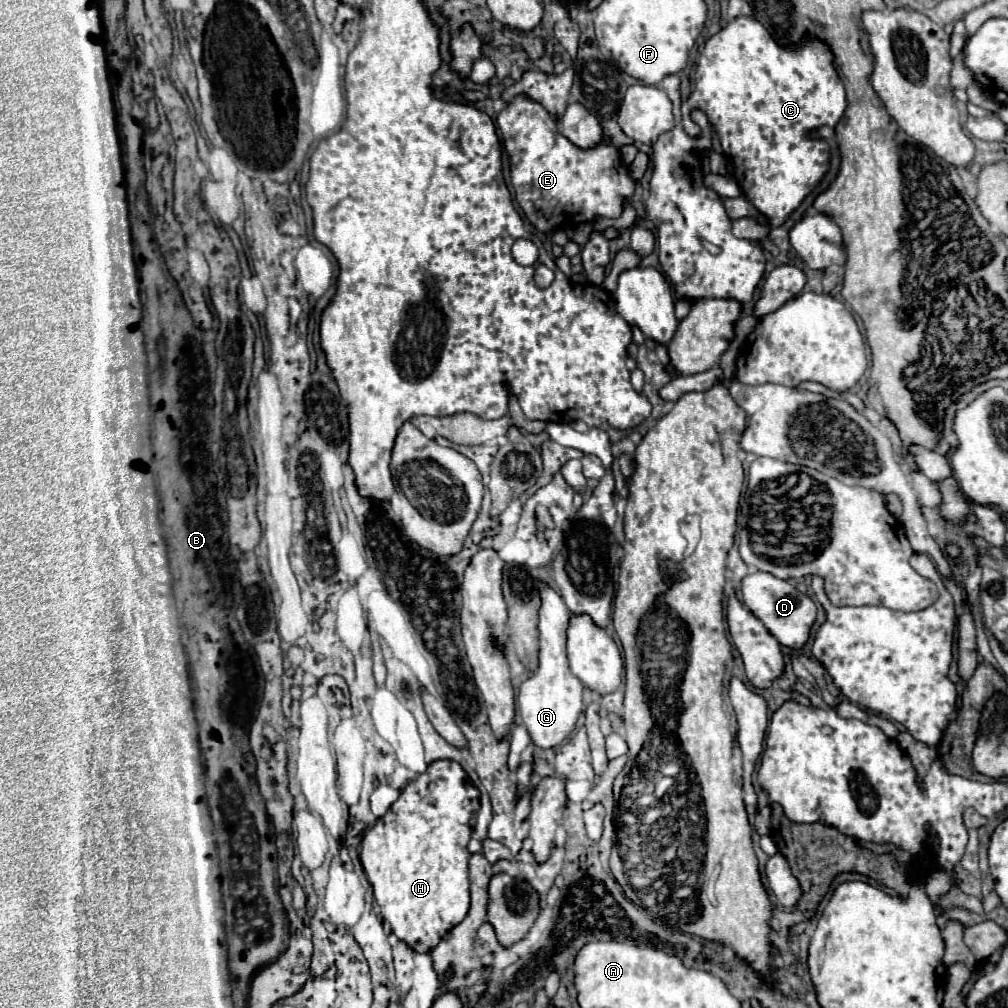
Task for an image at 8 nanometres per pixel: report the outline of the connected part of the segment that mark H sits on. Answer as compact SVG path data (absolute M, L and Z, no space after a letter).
M434 761L414 781L410 781L392 807L382 815L362 839L360 863L374 889L374 899L380 907L380 917L390 925L392 933L418 953L432 951L440 939L456 927L470 907L468 881L468 841L470 817L480 807L480 791L472 785L466 771L456 761Z

